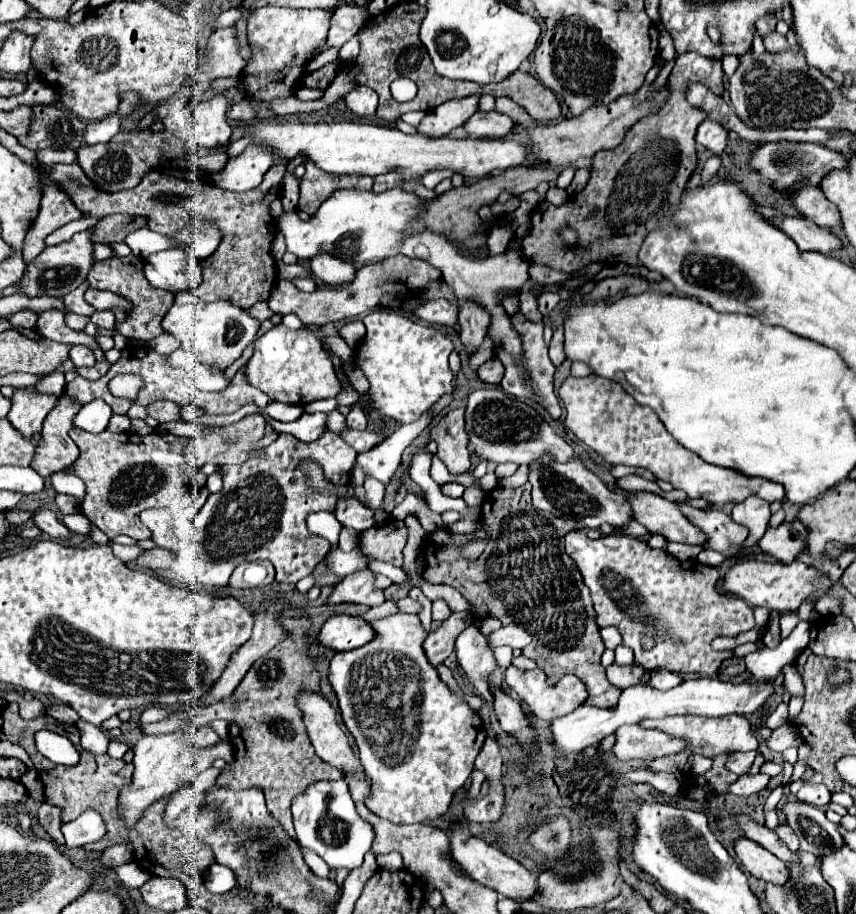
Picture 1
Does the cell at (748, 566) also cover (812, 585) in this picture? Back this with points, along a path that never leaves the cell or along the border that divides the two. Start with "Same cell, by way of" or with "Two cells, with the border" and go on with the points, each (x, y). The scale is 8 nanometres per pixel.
Same cell, by way of (772, 574)

